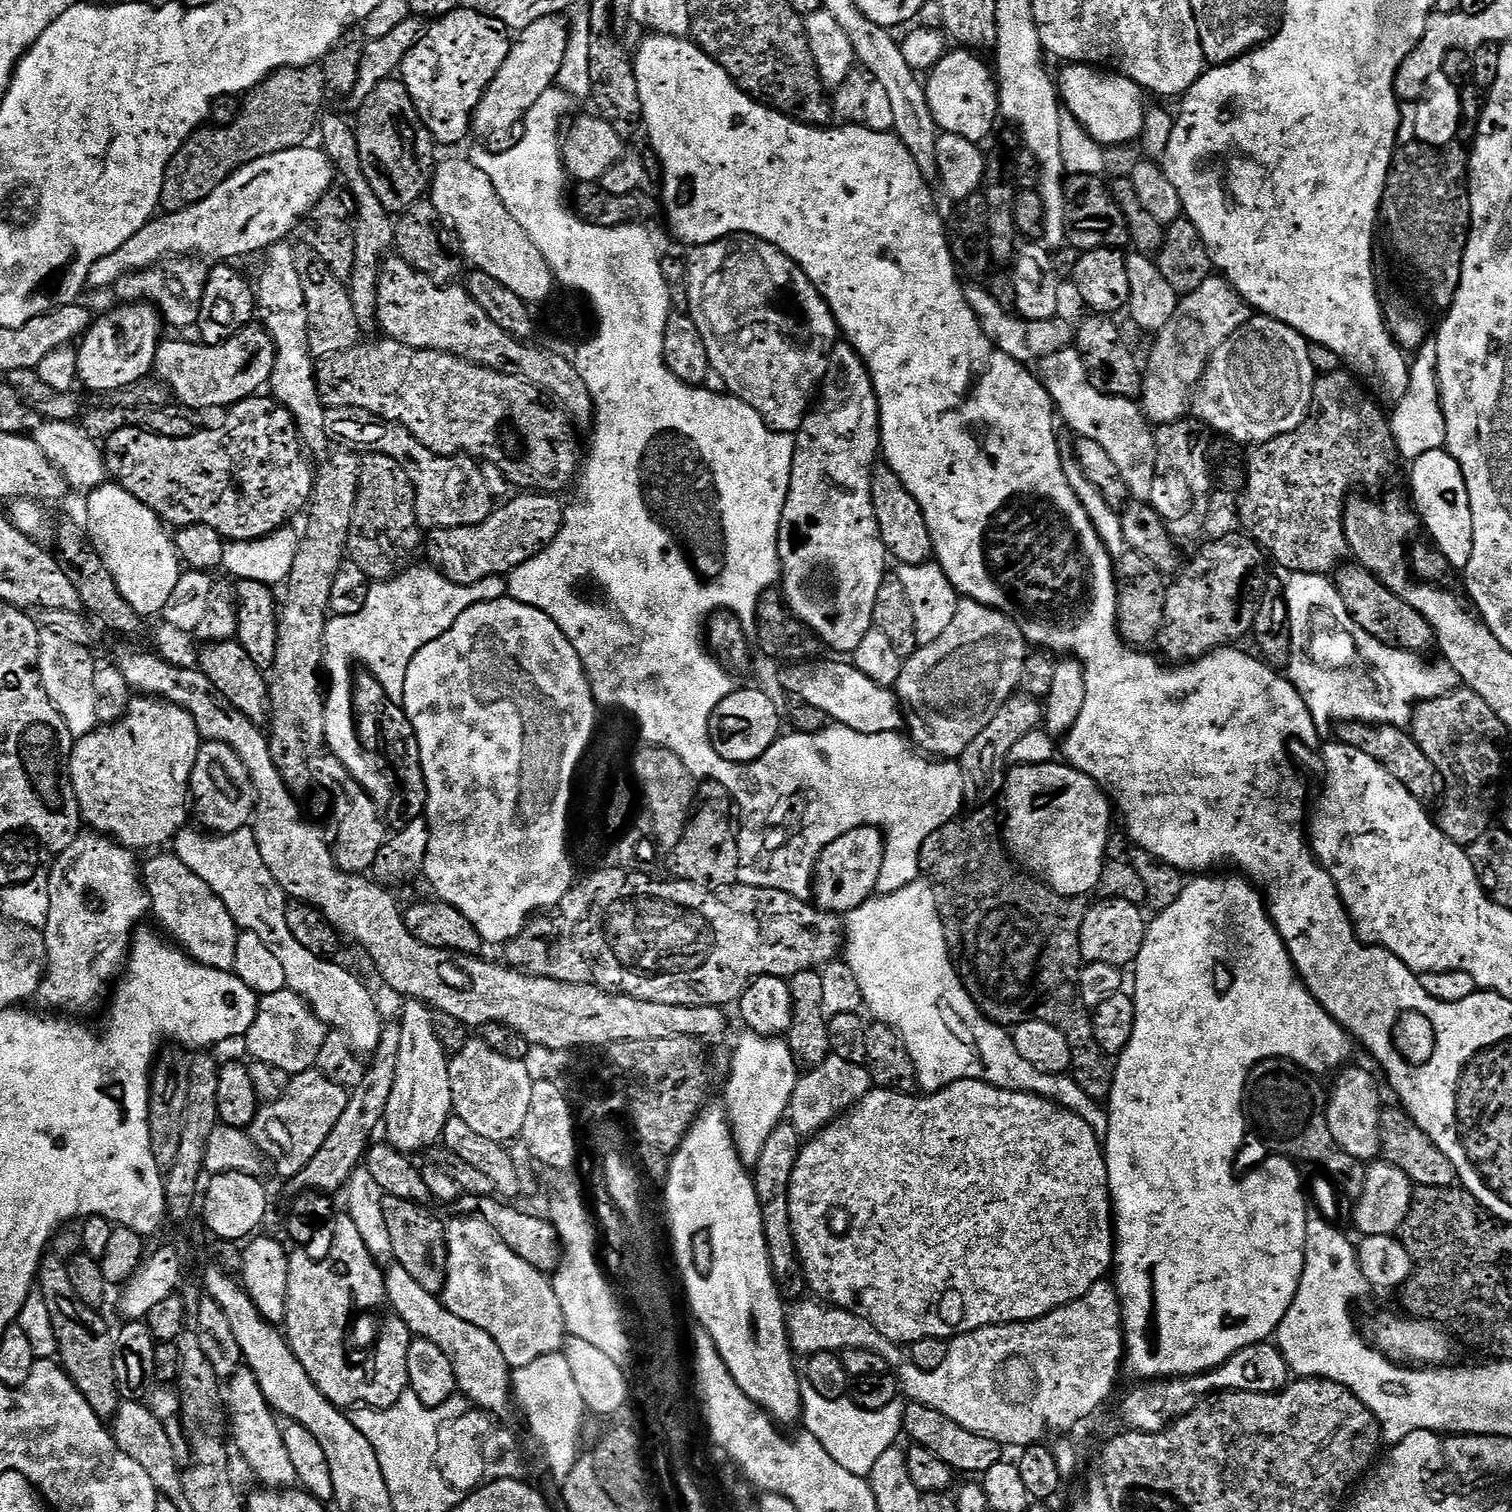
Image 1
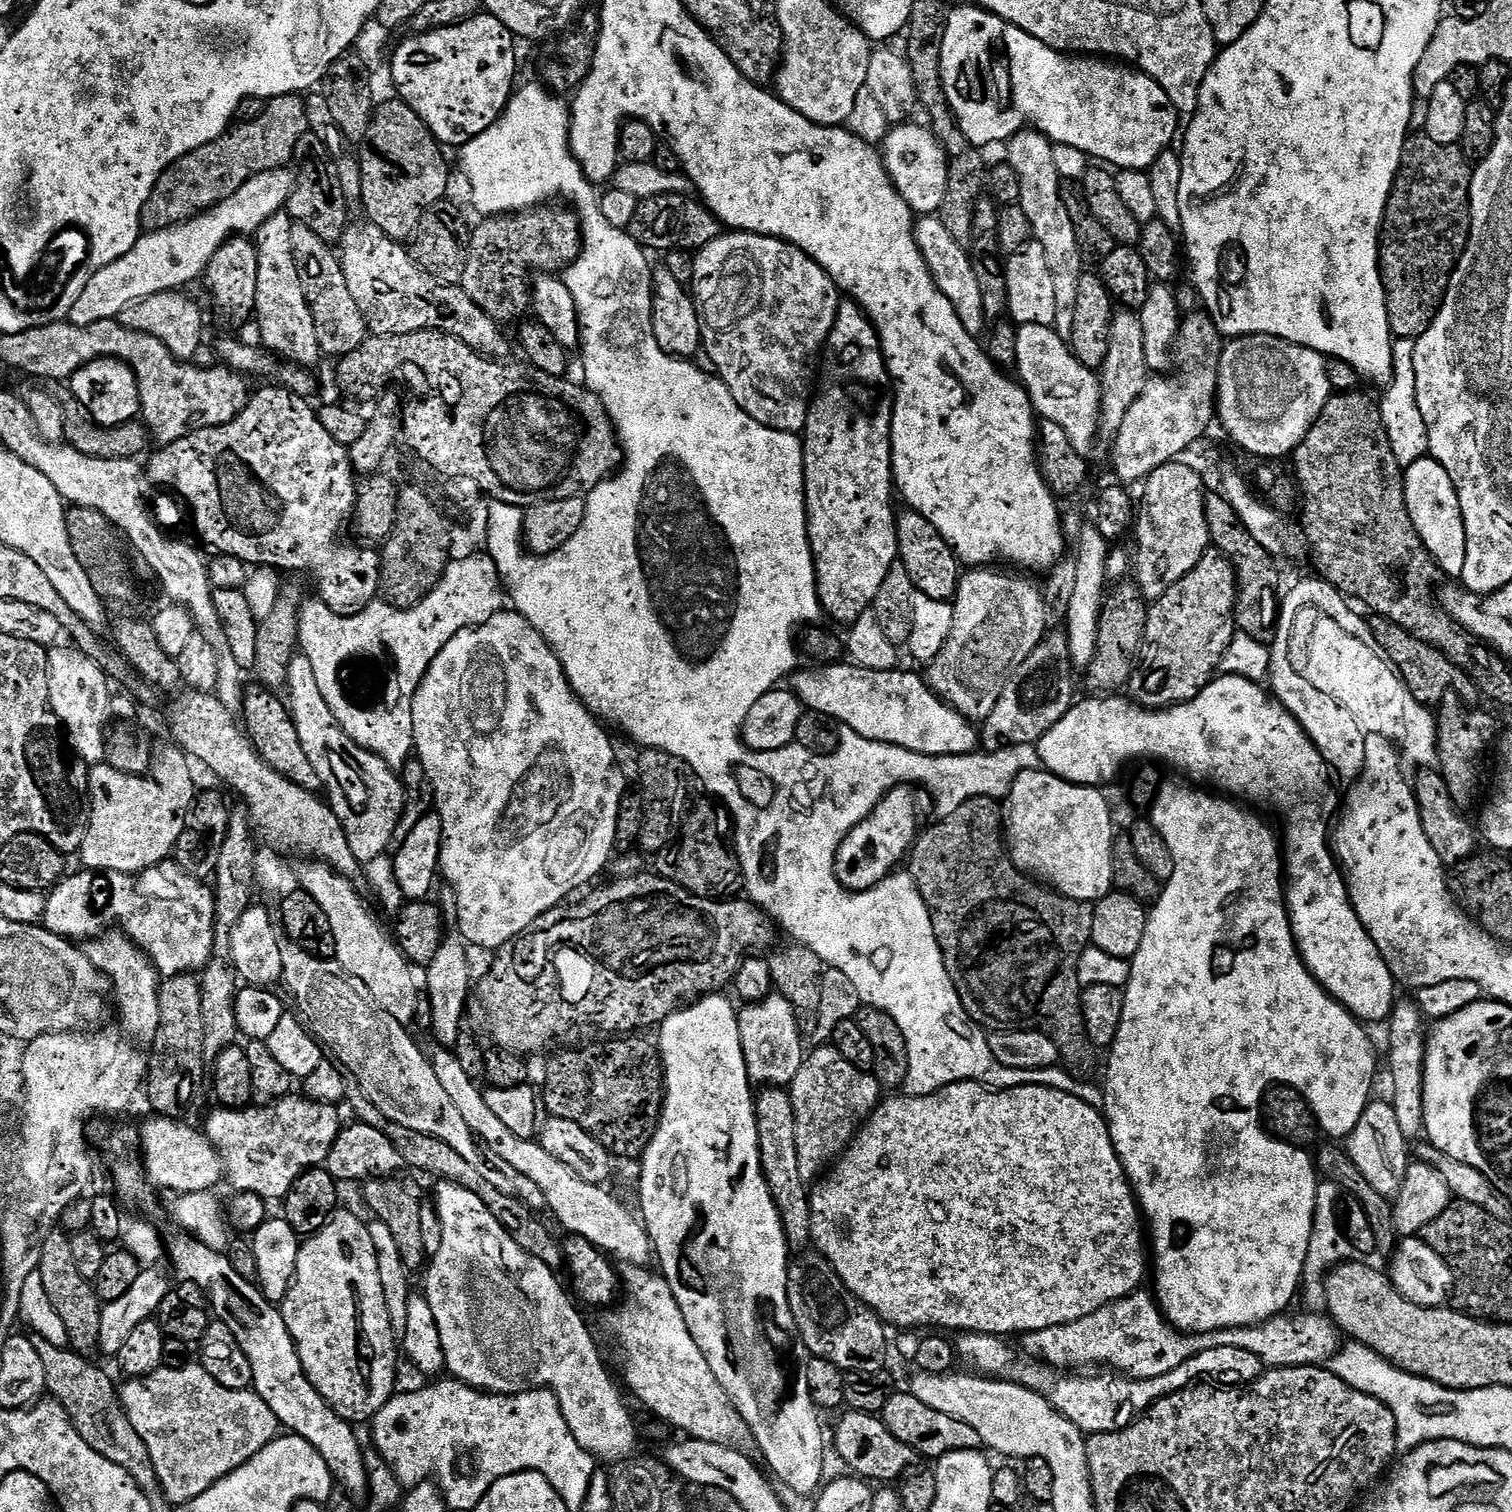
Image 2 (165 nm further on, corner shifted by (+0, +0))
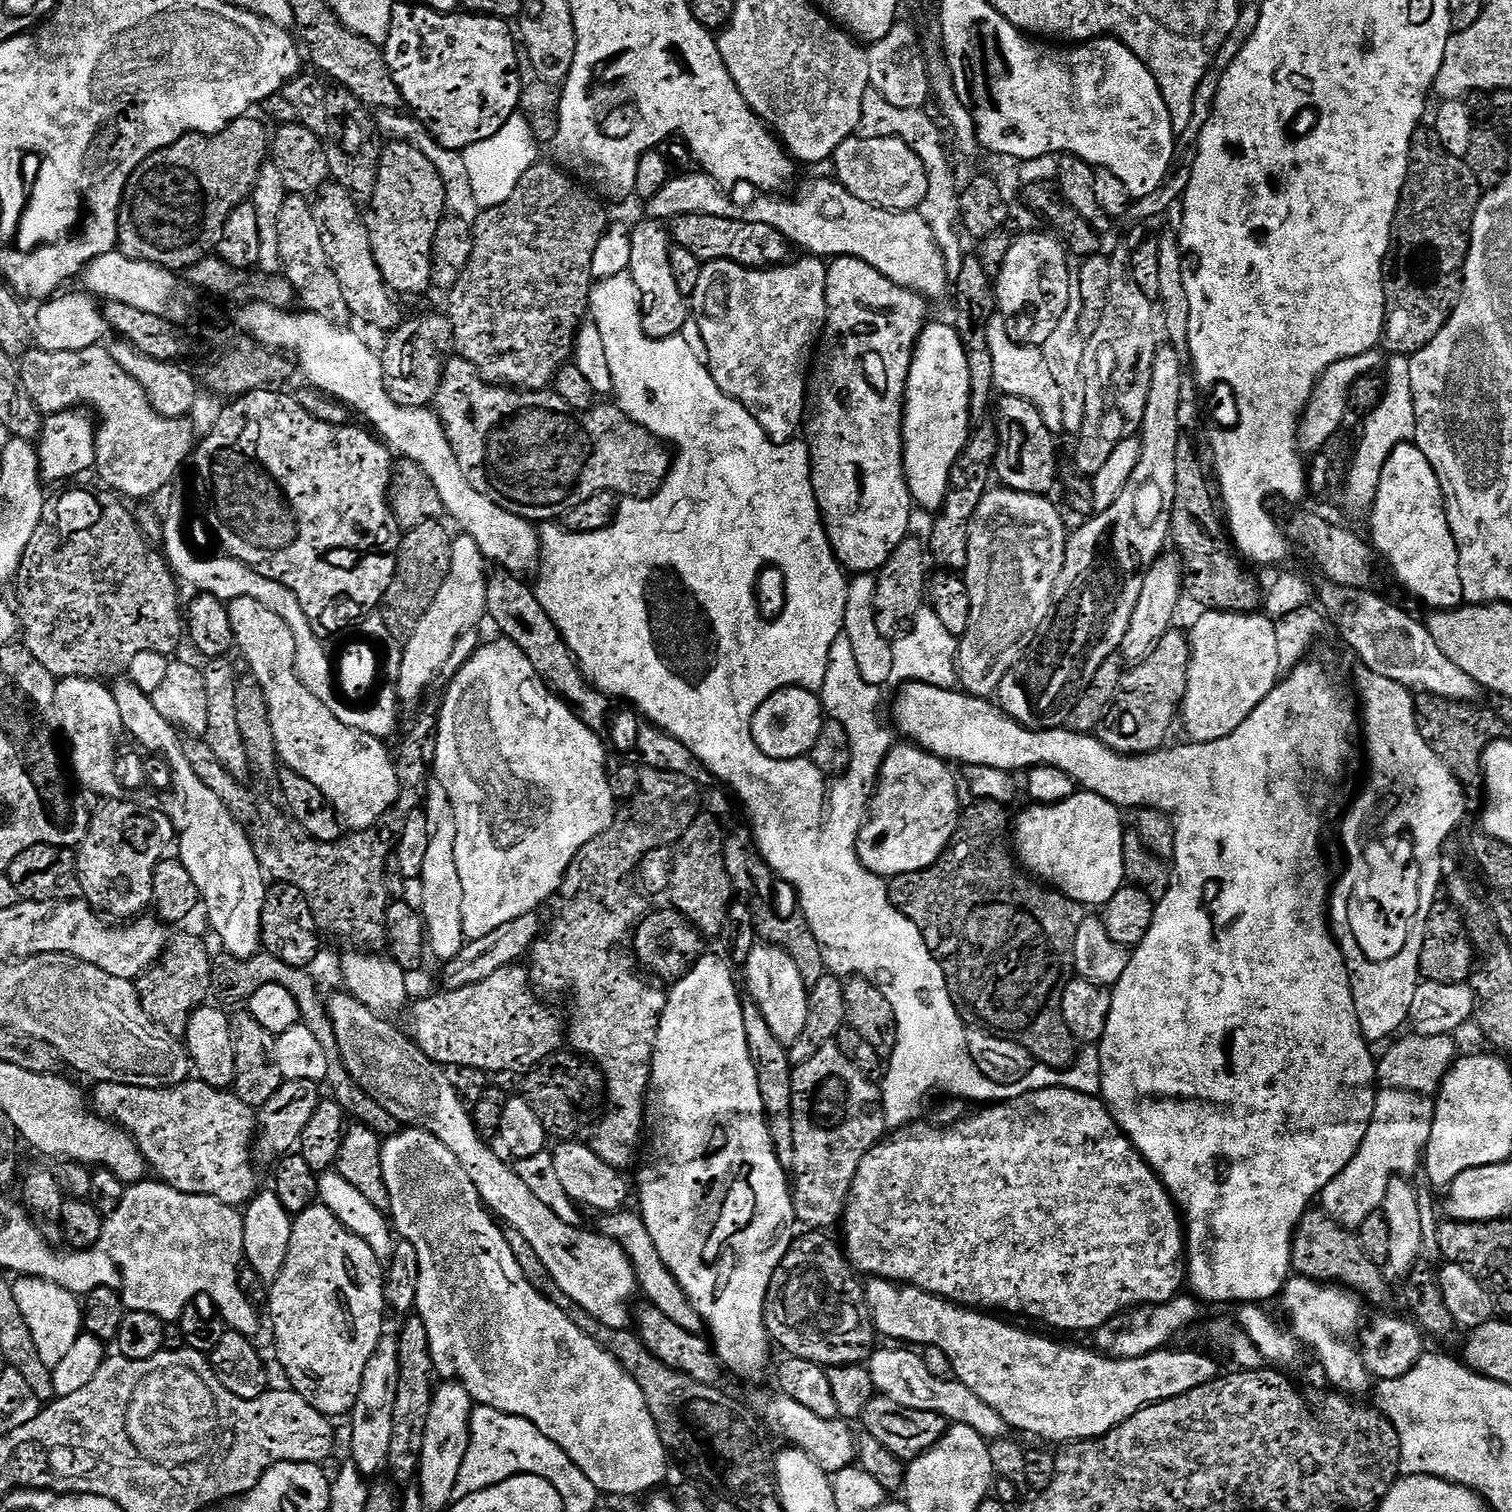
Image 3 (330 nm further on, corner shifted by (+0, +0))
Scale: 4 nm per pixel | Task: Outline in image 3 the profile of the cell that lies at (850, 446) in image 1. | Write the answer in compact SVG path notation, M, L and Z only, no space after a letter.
M837 256L828 264L826 274L826 306L828 320L824 324L824 335L818 341L818 351L810 368L808 394L806 397L806 432L808 428L808 456L812 459L812 485L820 514L824 518L824 528L828 532L828 541L834 550L837 560L845 570L852 574L876 574L884 567L884 563L894 554L894 550L910 535L908 528L912 524L912 508L914 501L908 489L908 479L904 477L904 395L908 385L908 375L912 365L912 351L929 319L928 308L924 297L908 288L890 282L874 266L862 262L853 256Z

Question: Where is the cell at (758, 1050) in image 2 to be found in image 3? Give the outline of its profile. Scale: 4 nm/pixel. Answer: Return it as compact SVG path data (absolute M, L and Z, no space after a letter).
M758 942L744 965L744 971L749 997L761 1008L770 1030L774 1030L774 1036L791 1046L805 1029L806 1017L809 1014L810 990L802 981L797 963L788 952L771 944Z

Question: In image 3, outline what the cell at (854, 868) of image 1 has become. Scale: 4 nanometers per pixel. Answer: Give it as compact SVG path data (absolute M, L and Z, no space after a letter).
M911 742L900 743L889 750L884 765L880 768L880 779L870 801L870 815L865 819L856 843L856 856L862 866L881 878L921 872L937 864L952 843L962 815L960 792L956 789L958 776L957 773L956 776L952 773L953 765L949 761L938 759L924 748L917 748Z

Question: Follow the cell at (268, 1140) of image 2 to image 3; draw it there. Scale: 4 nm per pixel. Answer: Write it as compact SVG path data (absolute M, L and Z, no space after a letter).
M189 1078L182 1084L175 1084L173 1088L143 1088L103 1082L97 1083L95 1087L96 1093L90 1096L95 1111L106 1120L118 1122L124 1131L134 1137L151 1171L153 1168L163 1183L179 1192L218 1198L224 1204L233 1206L247 1205L256 1195L258 1185L256 1172L252 1169L252 1152L254 1156L258 1116L253 1108L236 1097L235 1091L203 1084L199 1078Z

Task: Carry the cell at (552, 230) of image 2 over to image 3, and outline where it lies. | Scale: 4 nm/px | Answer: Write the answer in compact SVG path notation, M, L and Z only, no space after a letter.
M537 162L530 166L530 170L526 170L526 174L522 174L514 194L510 194L510 198L506 198L506 202L502 202L493 208L483 209L475 220L472 230L474 234L474 254L470 254L470 262L466 266L462 278L458 278L458 282L450 289L447 296L448 304L452 307L450 319L453 324L454 348L460 351L457 353L463 359L469 360L480 371L480 377L487 380L489 384L519 388L526 392L543 392L555 381L561 368L573 359L577 332L580 331L582 321L585 319L583 316L586 316L589 311L588 297L591 296L594 287L591 272L594 252L598 249L598 242L601 241L604 232L607 231L610 225L608 212L603 208L605 205L599 199L596 201L587 190L589 191L583 183L577 182L565 169L555 163L543 164L543 162Z

